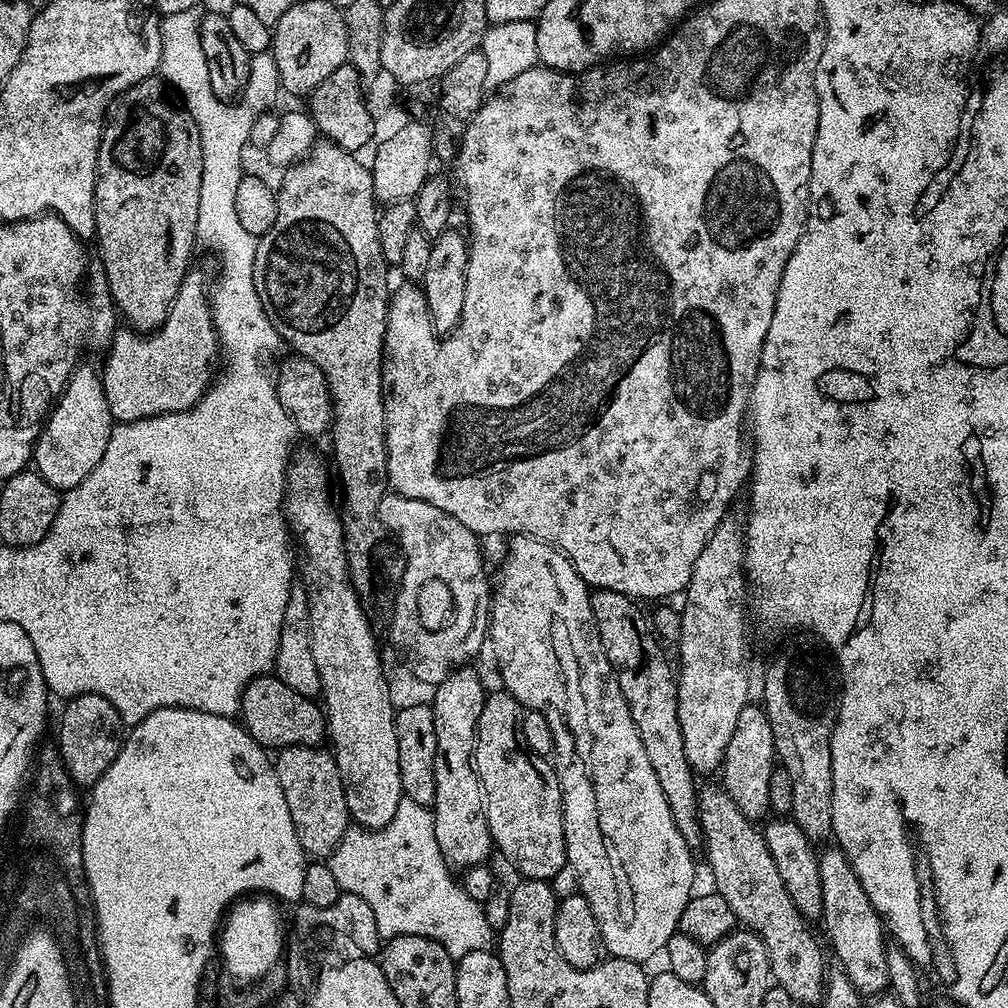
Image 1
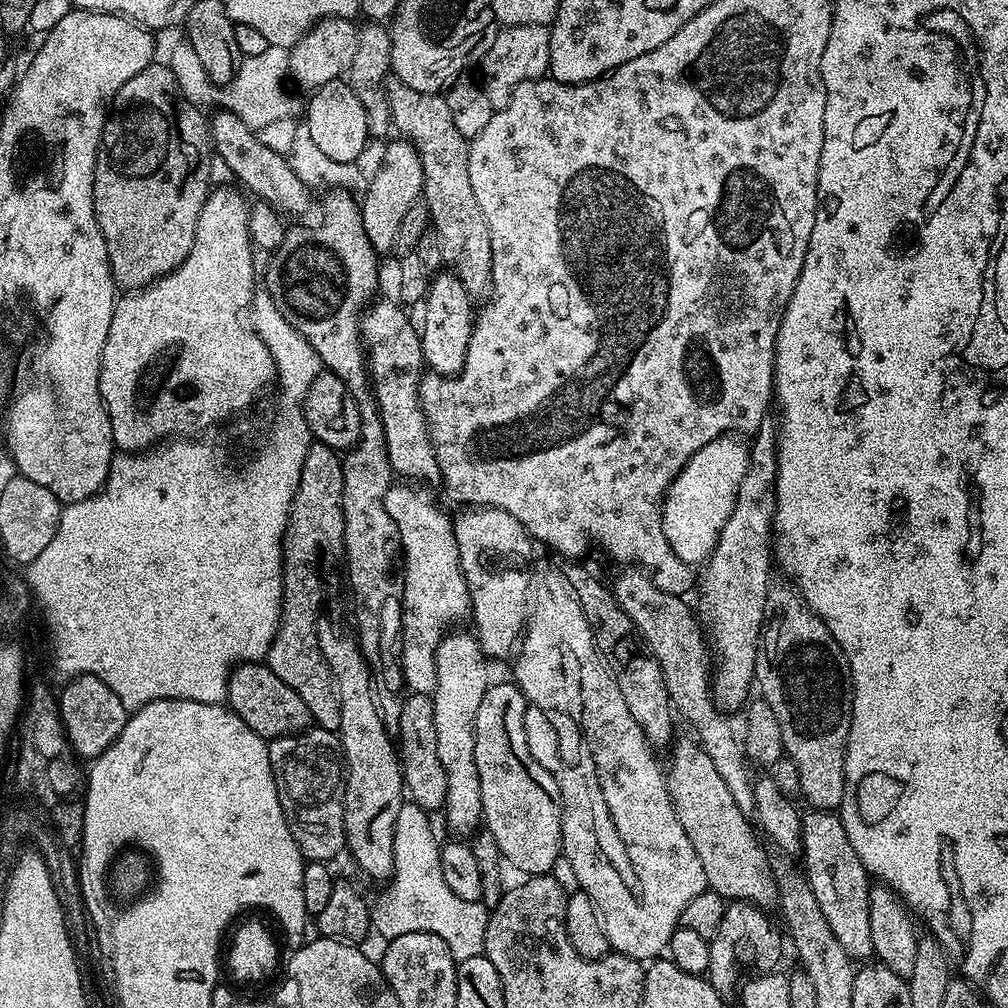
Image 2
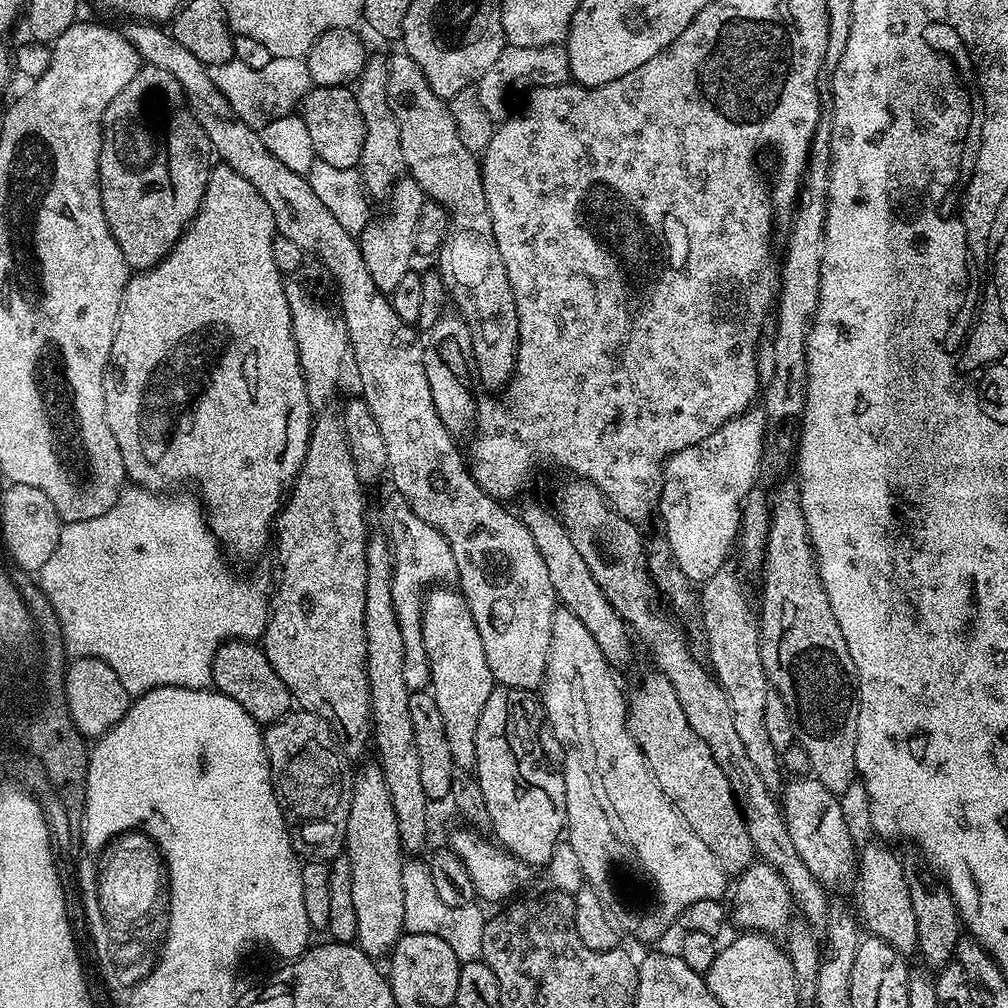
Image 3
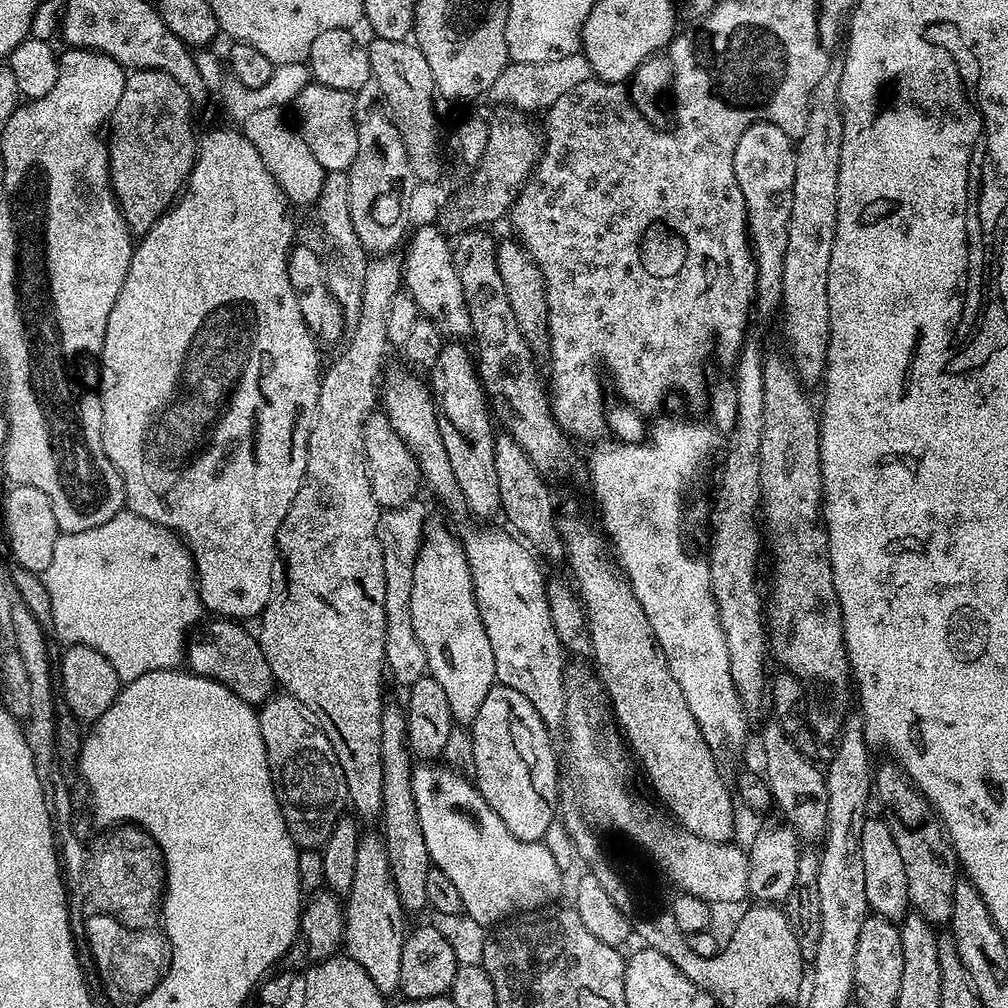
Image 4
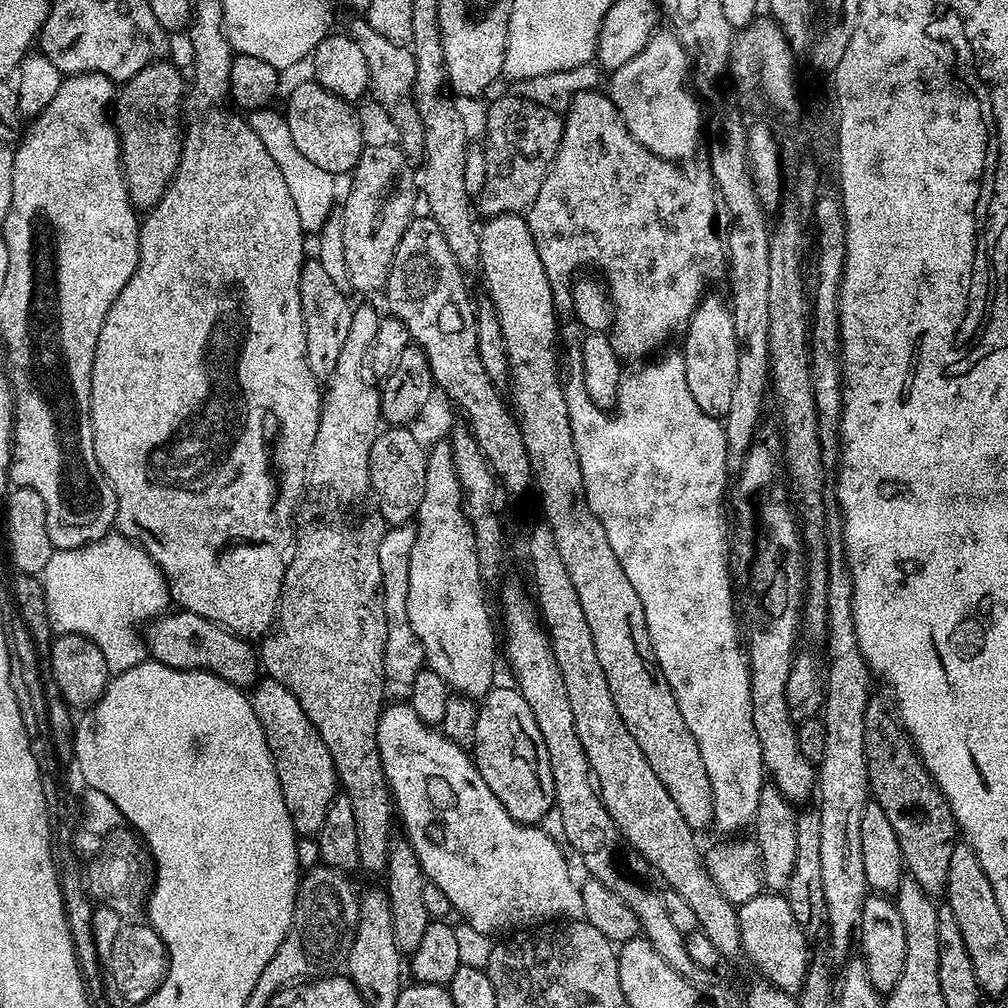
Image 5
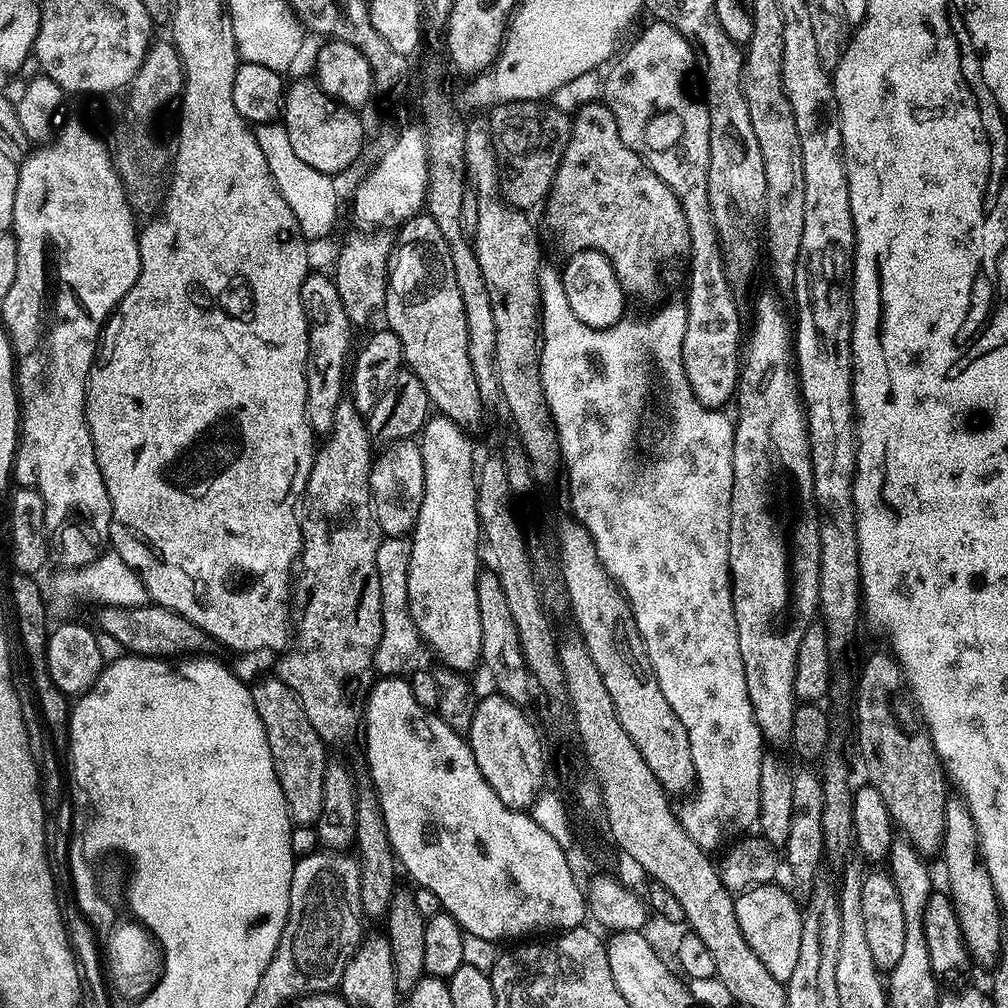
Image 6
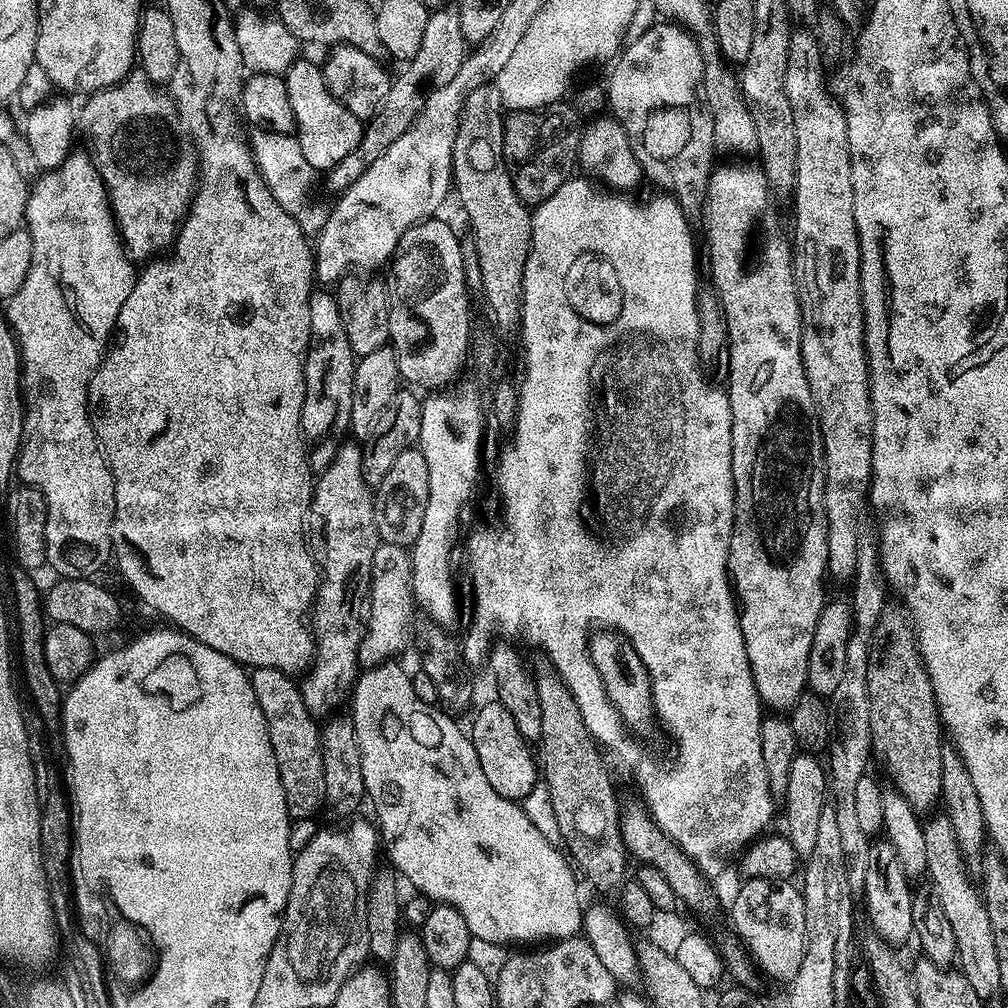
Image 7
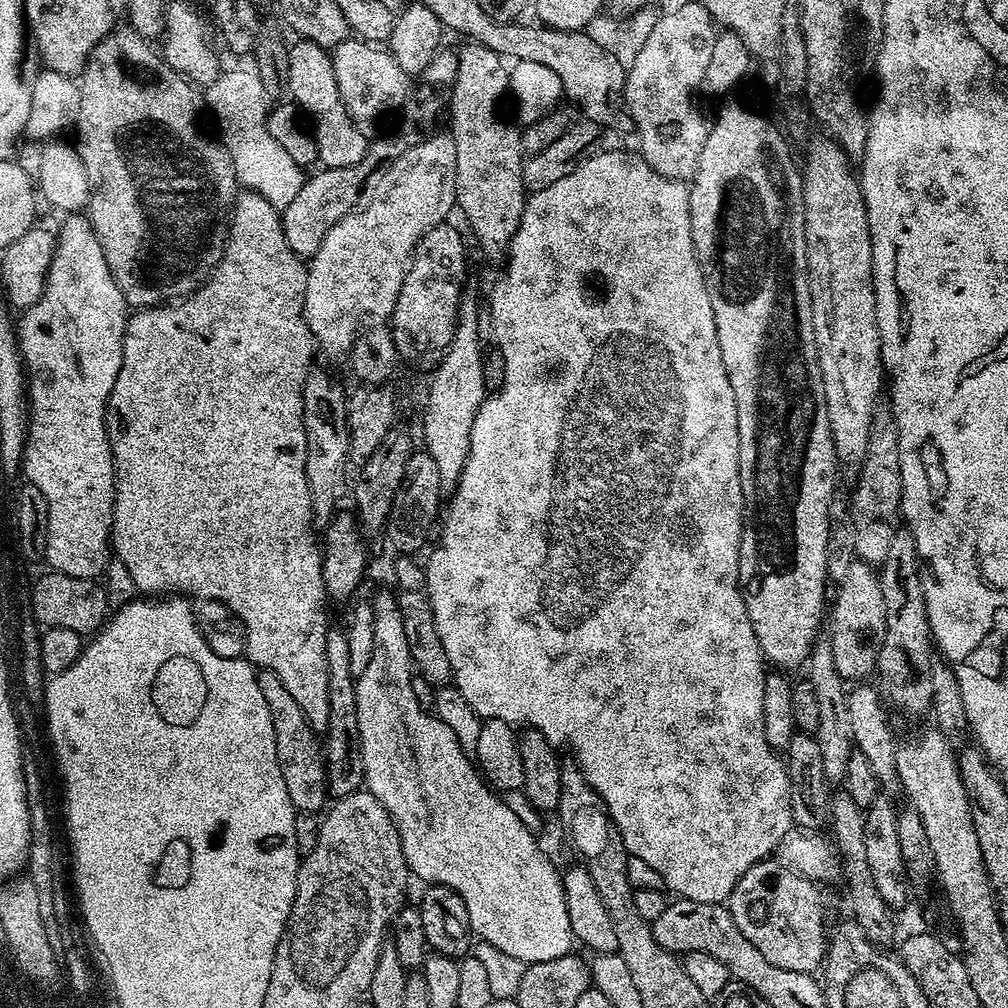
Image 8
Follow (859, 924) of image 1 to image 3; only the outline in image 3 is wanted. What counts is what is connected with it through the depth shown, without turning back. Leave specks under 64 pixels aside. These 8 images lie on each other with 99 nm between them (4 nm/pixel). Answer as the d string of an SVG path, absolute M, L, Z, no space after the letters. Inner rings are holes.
M792 778L782 788L782 811L790 839L810 874L814 874L816 881L828 890L853 879L858 859L858 844L852 841L840 800L837 793L826 790L826 786L815 778Z

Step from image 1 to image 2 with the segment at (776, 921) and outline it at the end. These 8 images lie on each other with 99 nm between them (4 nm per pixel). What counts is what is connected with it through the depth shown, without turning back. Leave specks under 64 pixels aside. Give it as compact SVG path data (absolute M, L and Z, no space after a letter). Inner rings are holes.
M695 739L678 740L671 745L672 757L668 764L666 760L668 793L682 822L682 830L686 830L686 838L690 838L694 854L698 854L702 870L706 870L708 888L728 902L745 900L758 908L775 909L778 901L772 860L764 853L765 845L753 821L738 810L730 789L726 782L722 782L722 774L718 774L714 762L710 762L710 754L706 754Z

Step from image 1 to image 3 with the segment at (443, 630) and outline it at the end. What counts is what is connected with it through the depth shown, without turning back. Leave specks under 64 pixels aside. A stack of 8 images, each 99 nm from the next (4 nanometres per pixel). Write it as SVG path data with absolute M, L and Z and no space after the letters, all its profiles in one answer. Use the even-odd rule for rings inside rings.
M399 494L393 495L393 500L388 500L384 504L382 532L388 541L388 547L392 549L392 598L398 630L402 632L404 651L402 675L409 692L423 692L432 683L430 662L426 654L426 646L422 642L424 598L437 582L448 582L455 577L454 554L450 554L450 546L446 538L442 538L442 534L438 534L434 526L422 522L422 518L414 514L412 507Z

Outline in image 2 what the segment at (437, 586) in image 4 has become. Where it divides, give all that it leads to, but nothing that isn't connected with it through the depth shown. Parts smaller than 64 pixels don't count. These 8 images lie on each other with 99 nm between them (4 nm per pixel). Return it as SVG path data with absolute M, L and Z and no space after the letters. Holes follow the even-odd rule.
M460 630L449 631L436 651L438 682L431 698L434 734L438 734L438 759L442 761L442 770L446 770L446 802L442 816L448 819L453 837L468 838L472 831L471 836L481 827L484 815L482 786L474 758L474 722L478 718L478 705L482 703L482 694L486 694L490 677L489 661L480 648L479 639L471 631L456 631Z

